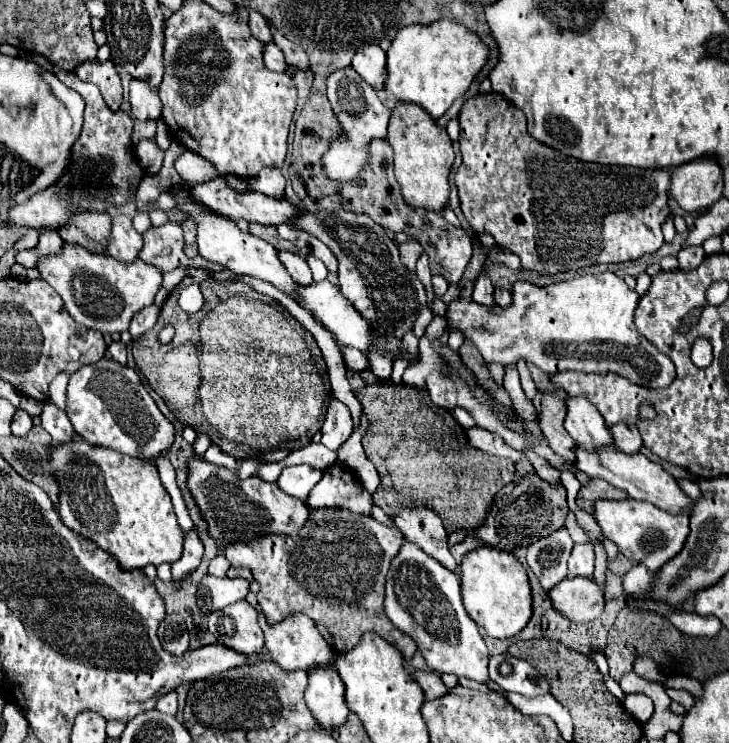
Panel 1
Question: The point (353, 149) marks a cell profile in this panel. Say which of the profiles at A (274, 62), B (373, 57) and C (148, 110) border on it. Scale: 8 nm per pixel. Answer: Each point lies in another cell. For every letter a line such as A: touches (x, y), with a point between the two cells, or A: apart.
A: apart
B: touches (363, 78)
C: apart

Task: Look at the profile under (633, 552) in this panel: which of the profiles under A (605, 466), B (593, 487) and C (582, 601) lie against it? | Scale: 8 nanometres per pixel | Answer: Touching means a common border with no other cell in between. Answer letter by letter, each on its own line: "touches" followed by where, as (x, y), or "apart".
A: touches (659, 507)
B: touches (605, 499)
C: apart

